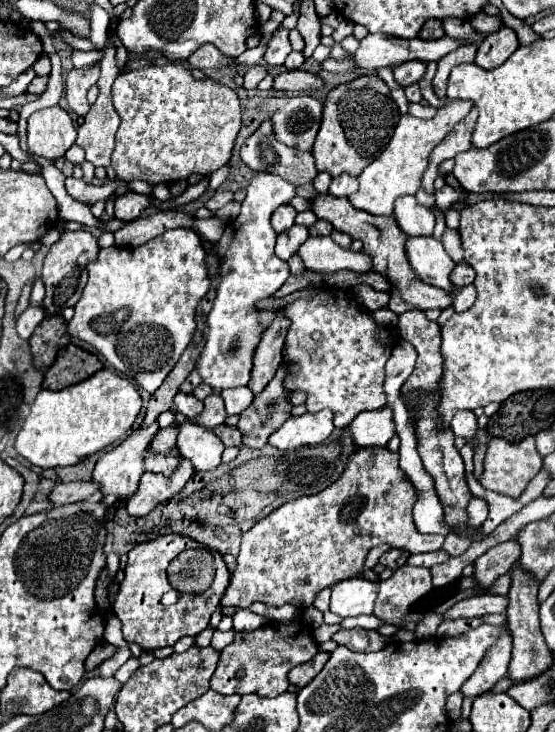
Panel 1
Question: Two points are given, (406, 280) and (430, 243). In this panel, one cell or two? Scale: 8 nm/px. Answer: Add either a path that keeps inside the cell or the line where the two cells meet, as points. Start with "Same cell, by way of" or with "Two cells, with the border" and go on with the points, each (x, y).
Two cells, with the border (409, 237), (406, 243), (406, 253), (415, 274), (423, 282), (451, 292), (453, 296)

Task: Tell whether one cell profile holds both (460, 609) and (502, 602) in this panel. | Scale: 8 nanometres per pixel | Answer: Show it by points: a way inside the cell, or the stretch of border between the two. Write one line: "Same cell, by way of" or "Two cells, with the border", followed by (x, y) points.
Same cell, by way of (477, 606)

